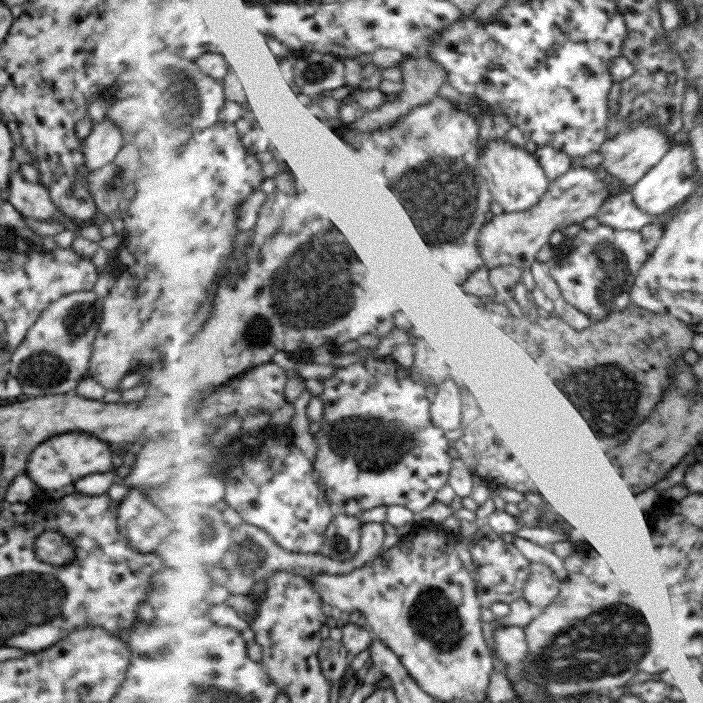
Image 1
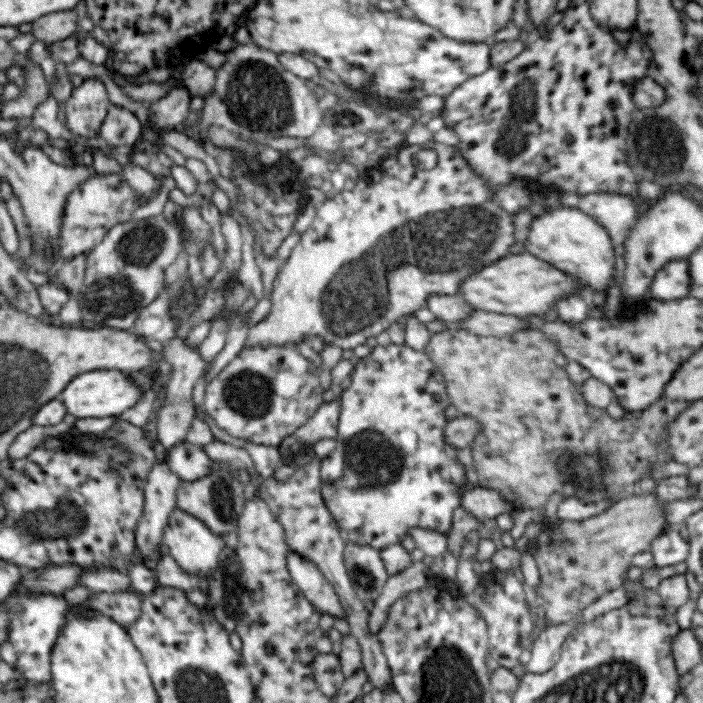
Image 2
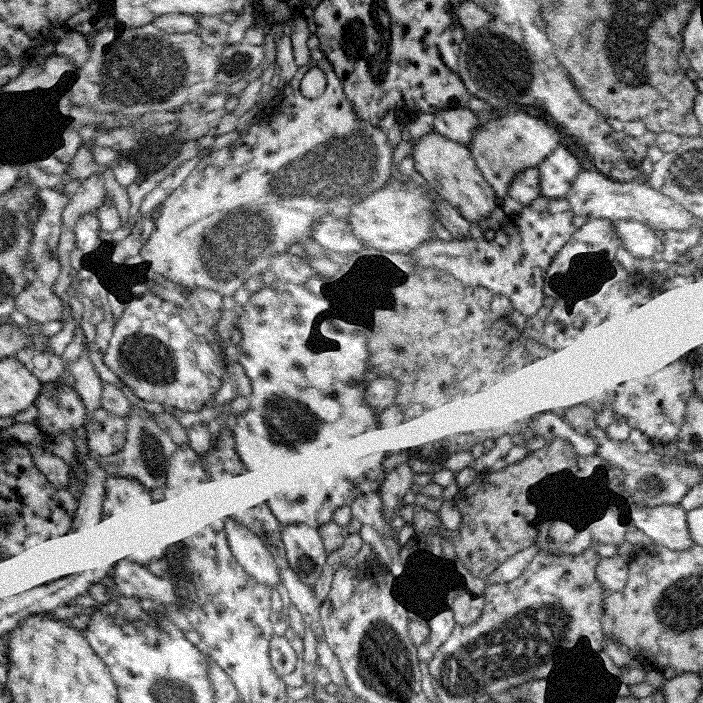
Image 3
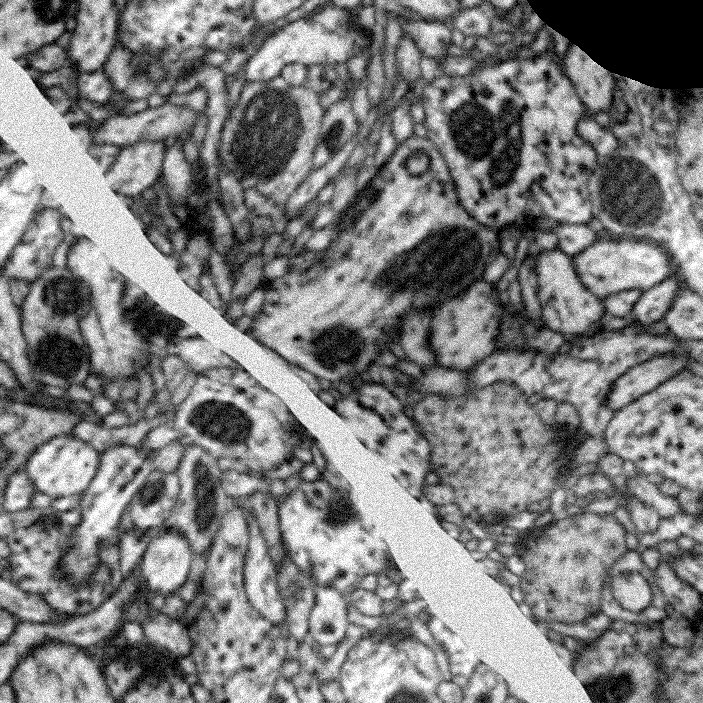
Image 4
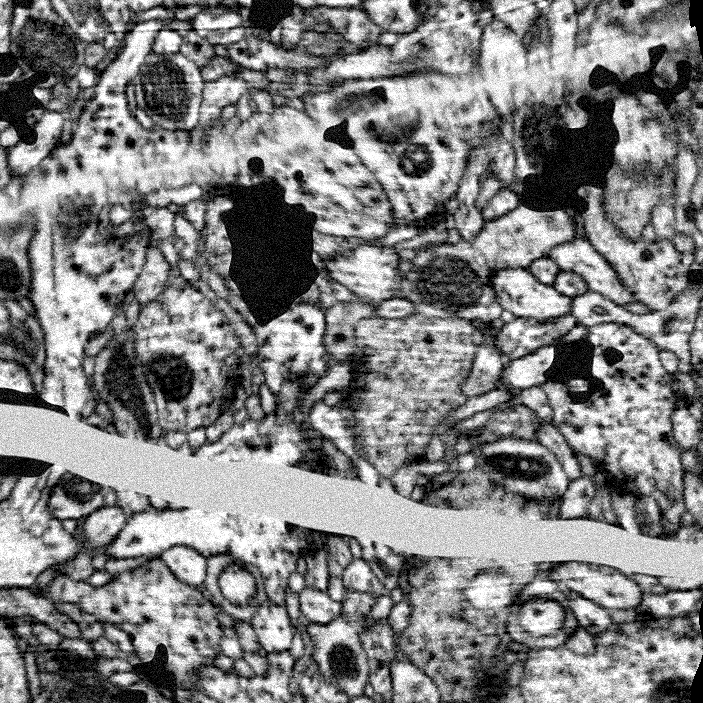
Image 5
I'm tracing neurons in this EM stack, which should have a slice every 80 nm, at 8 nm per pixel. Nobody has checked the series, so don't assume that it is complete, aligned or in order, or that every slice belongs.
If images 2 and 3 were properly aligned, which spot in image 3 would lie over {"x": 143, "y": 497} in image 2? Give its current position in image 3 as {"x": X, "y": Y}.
{"x": 81, "y": 480}

